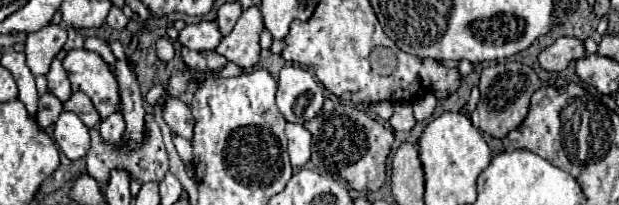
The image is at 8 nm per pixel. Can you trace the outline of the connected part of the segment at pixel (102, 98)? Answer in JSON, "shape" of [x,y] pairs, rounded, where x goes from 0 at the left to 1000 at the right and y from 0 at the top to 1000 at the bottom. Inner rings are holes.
{"shape":[[[137,234],[115,244],[102,293],[102,332],[111,361],[118,439],[137,449],[163,576],[186,546],[186,507],[192,507],[189,390],[160,263]]]}

